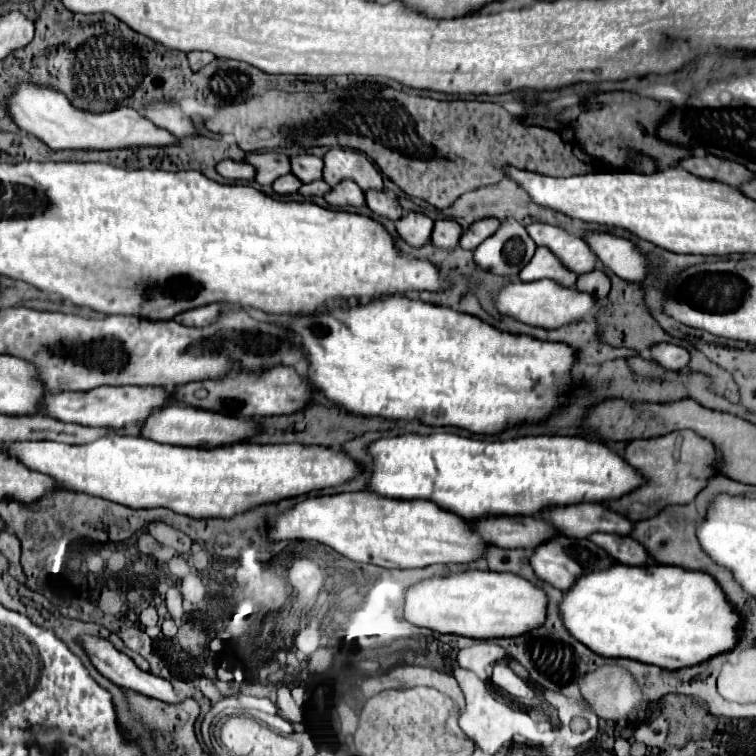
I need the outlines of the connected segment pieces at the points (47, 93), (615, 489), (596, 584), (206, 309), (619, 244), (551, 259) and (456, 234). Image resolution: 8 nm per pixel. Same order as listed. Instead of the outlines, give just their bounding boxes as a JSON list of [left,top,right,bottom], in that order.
[[3,82,177,150],[365,432,643,520],[559,564,737,670],[173,304,223,328],[585,232,647,282],[519,248,577,288],[431,220,463,250]]

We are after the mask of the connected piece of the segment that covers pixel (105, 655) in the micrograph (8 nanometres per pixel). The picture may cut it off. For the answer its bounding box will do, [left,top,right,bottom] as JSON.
[81,636,181,704]

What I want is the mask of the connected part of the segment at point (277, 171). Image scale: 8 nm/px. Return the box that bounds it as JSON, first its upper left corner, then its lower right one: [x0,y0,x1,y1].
[245,154,291,184]

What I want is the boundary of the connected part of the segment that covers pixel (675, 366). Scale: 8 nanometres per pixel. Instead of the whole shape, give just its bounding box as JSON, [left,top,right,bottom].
[651,344,689,372]

